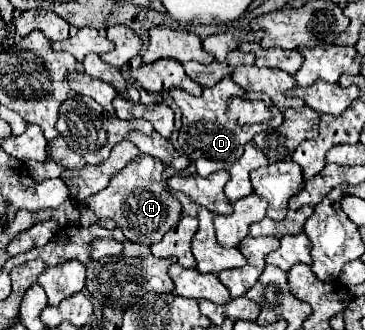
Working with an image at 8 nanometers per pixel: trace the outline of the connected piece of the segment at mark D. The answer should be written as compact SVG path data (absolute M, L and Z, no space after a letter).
M223 78L215 86L203 88L201 96L191 96L181 88L171 88L171 98L181 108L181 114L183 114L183 126L179 130L179 150L181 150L181 154L185 154L189 160L195 162L199 176L205 178L211 172L229 170L233 166L233 162L237 158L241 158L243 146L247 142L251 142L255 134L263 132L263 128L267 126L267 124L237 126L235 122L229 122L229 118L227 118L229 100L237 98L237 96L243 98L243 94L245 92L231 78Z

